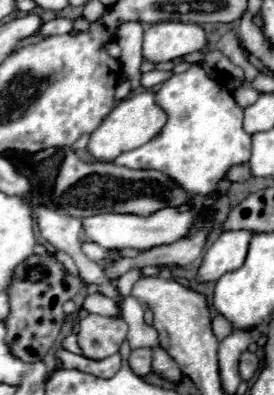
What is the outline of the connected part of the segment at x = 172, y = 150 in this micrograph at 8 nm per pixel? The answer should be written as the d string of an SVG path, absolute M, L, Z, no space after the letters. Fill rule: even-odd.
M192 63L184 73L172 75L154 93L156 105L164 109L168 121L164 129L146 145L126 151L114 159L130 169L156 169L172 177L190 193L208 195L234 165L250 161L250 135L242 129L244 113L228 91L228 75L212 79L200 63Z

